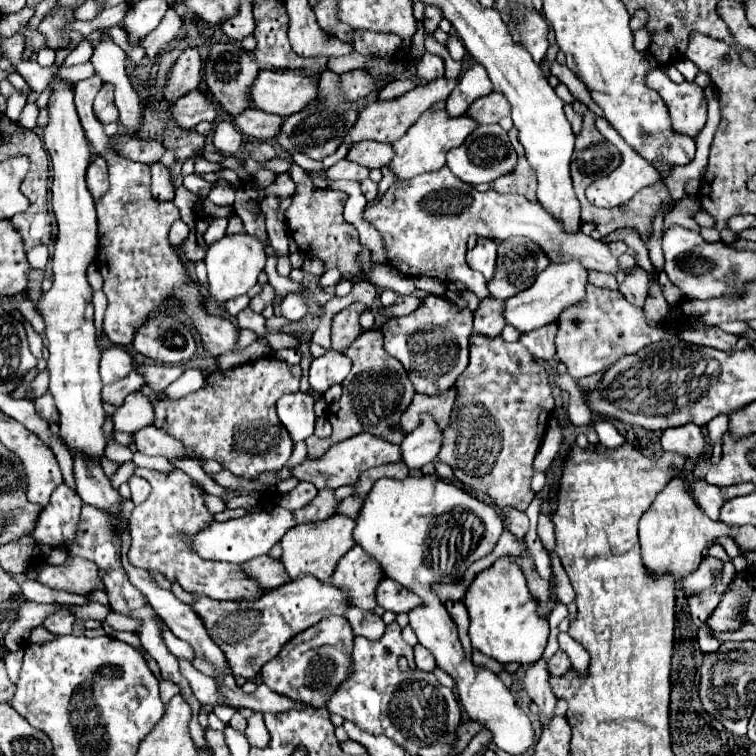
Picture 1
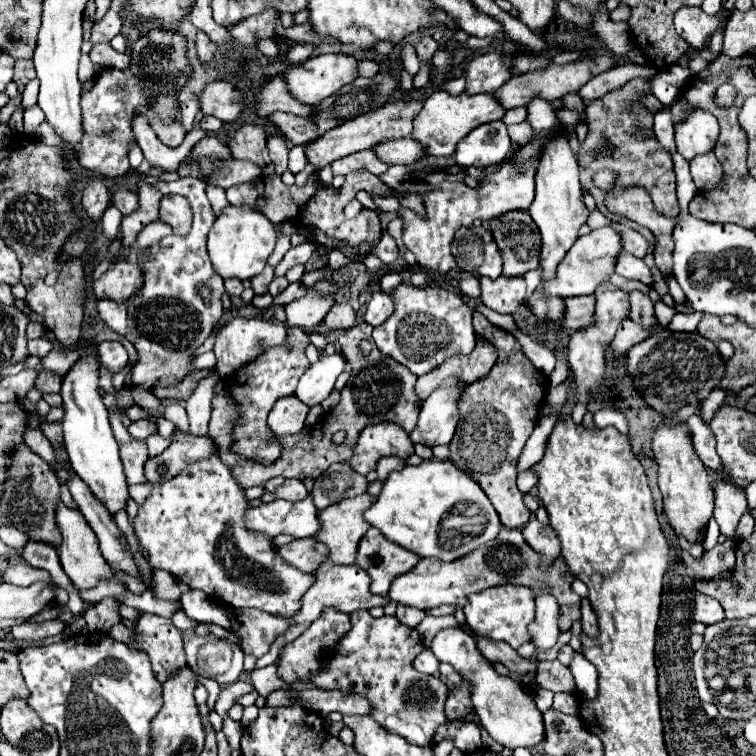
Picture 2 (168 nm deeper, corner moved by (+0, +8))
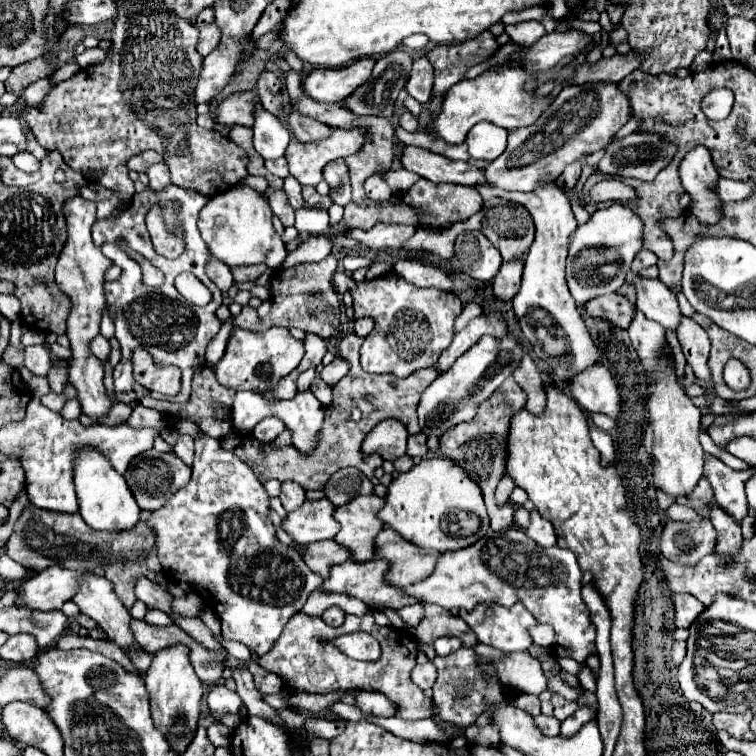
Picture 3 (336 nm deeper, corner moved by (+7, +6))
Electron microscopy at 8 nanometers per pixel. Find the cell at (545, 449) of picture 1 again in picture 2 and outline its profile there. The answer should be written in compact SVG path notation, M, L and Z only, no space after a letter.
M525 470L517 476L517 486L521 492L529 492L537 486L537 474L533 470Z

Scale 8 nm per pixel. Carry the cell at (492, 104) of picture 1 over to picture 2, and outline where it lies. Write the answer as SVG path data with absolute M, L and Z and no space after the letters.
M591 56L591 58L583 58L583 60L577 60L577 62L569 62L569 64L563 64L563 66L555 66L555 64L549 64L545 70L539 70L539 72L529 72L529 74L521 74L521 76L513 76L511 80L507 80L497 92L493 92L495 100L505 108L505 110L511 110L511 108L517 108L517 106L525 106L531 98L539 96L539 98L545 98L545 100L557 100L561 96L565 96L567 92L577 92L583 84L587 84L593 76L609 70L615 66L615 60L609 58L609 56Z

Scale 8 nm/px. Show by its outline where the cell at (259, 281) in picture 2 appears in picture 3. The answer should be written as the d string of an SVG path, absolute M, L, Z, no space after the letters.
M254 264L254 266L234 266L232 276L236 282L254 282L262 272L266 270L266 264Z

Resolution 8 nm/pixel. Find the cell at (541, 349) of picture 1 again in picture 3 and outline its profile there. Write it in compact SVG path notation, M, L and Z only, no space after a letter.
M606 294L606 296L598 296L590 302L584 304L584 310L592 316L592 318L604 318L608 322L612 322L618 328L626 328L630 326L632 318L634 318L634 310L636 306L622 294Z

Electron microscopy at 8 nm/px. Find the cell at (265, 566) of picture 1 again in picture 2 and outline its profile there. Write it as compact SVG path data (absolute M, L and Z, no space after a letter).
M301 538L301 540L293 540L291 544L279 546L277 556L281 556L285 564L293 564L293 568L311 574L325 560L327 548L325 544L319 544L317 540Z

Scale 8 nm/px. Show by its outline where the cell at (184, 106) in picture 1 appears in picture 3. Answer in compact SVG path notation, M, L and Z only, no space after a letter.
M242 92L226 98L218 108L218 122L226 126L242 124L252 126L254 124L254 106L260 102L256 92Z

